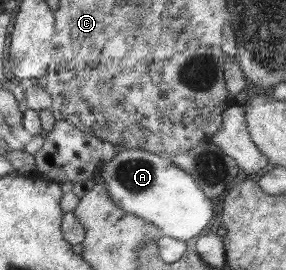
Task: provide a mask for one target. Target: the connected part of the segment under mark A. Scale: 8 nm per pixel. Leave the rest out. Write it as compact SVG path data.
M121 149L109 161L102 164L99 173L104 179L107 193L112 202L118 205L122 211L136 215L136 217L156 226L162 236L175 238L182 242L188 238L194 238L204 230L204 226L208 226L208 222L214 214L212 202L206 200L205 194L198 188L194 178L180 167L172 164L169 158L163 159L157 154L150 154L142 149Z

